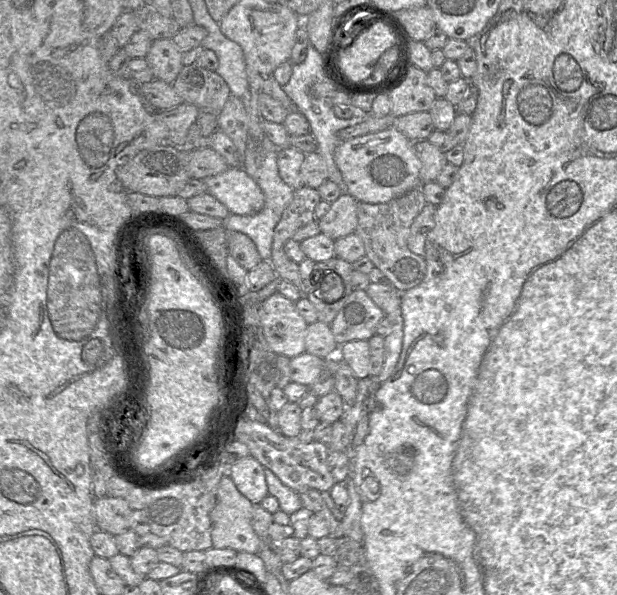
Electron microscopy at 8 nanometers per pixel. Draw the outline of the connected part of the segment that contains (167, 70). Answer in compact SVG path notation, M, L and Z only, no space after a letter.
M165 38L152 41L145 59L152 69L154 79L172 84L183 67L182 55L173 40Z

